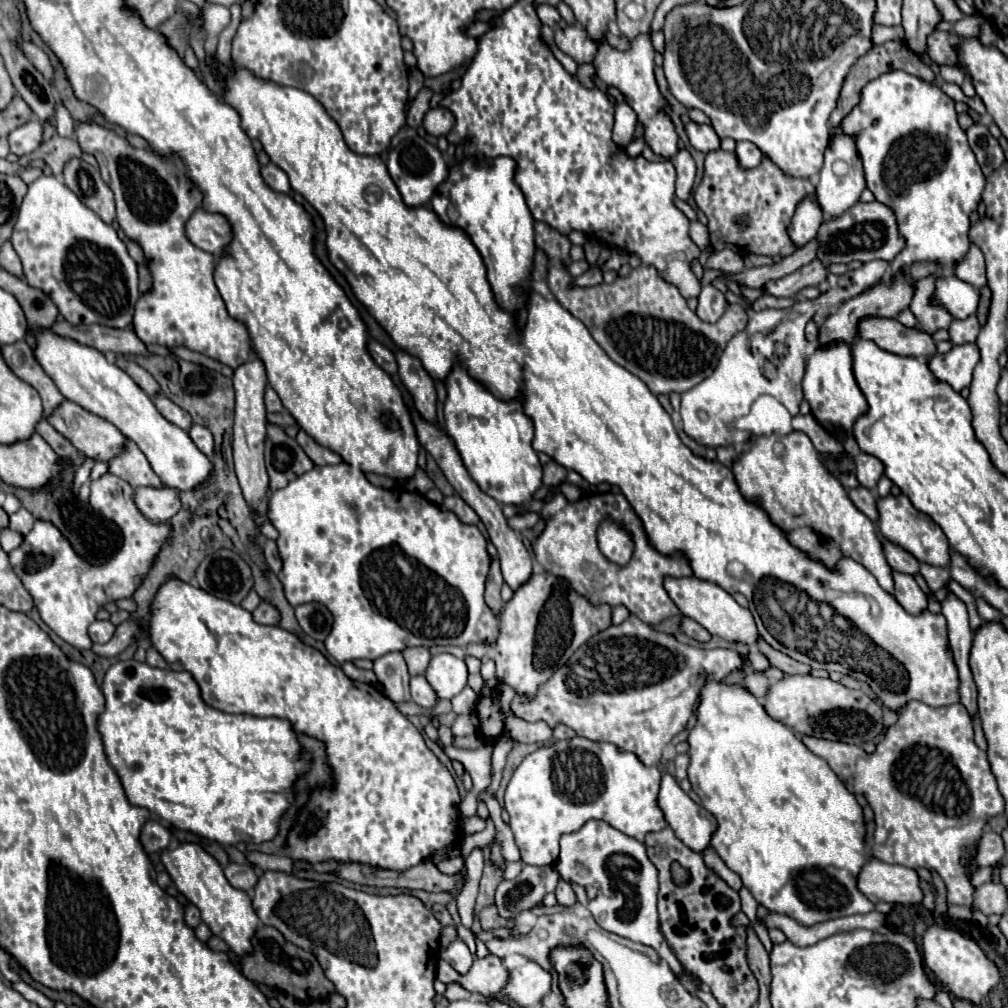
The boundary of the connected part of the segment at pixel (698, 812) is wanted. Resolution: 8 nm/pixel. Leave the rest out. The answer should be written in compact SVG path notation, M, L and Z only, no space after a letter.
M662 774L658 804L674 834L694 852L710 848L710 838L718 828L716 818L692 802L670 774Z

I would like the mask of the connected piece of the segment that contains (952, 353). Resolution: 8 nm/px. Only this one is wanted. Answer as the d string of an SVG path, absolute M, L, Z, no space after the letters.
M960 344L952 346L944 354L936 354L930 358L928 368L936 376L936 380L946 382L956 392L970 386L972 370L980 360L980 352L976 344Z

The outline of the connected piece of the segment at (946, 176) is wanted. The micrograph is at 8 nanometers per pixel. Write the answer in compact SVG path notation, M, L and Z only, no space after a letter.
M894 70L868 82L862 88L860 104L842 120L842 134L854 134L858 152L864 160L868 188L876 200L890 206L898 218L900 234L906 238L906 248L896 256L904 264L932 262L944 270L952 270L964 260L970 240L970 214L976 212L984 190L984 174L968 146L966 132L958 126L954 100L938 86L932 86L912 74Z

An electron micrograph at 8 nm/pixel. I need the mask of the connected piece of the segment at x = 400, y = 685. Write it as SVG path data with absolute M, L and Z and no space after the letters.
M392 652L374 660L374 674L390 700L394 702L410 700L410 688L408 688L410 676L400 652Z

